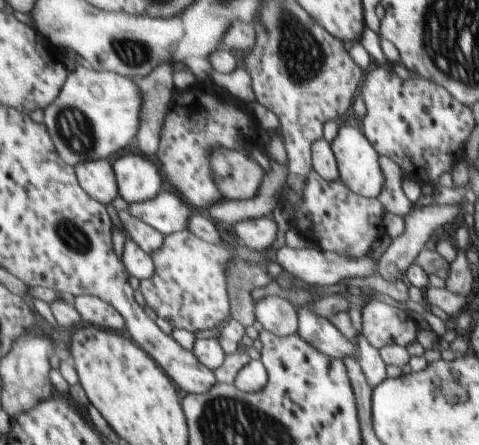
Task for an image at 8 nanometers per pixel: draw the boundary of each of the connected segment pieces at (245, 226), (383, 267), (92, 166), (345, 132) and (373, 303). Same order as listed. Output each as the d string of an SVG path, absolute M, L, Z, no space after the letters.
M256 217L235 224L235 234L241 244L263 250L272 246L278 238L278 224L272 218Z
M457 204L453 205L428 205L425 207L417 207L403 217L405 222L404 233L394 240L391 245L381 254L377 262L378 274L382 276L386 281L397 281L402 278L403 274L406 274L407 268L415 262L420 251L426 248L426 242L428 242L430 236L434 234L435 230L442 226L449 227L460 214L462 207Z
M107 159L81 162L77 165L77 173L82 186L100 202L110 204L121 195L115 165Z
M344 126L333 147L339 160L341 179L359 195L377 197L385 178L378 164L377 149L369 139L354 126Z
M371 299L362 308L362 334L373 347L406 344L416 340L416 322L398 308L392 308L382 301Z

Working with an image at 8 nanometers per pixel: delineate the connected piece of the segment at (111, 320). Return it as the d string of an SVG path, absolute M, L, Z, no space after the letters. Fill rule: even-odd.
M98 295L79 296L76 298L76 304L86 324L114 330L124 330L128 326L125 314Z

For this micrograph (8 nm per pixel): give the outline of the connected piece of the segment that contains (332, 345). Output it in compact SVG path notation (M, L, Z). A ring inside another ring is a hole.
M312 307L299 308L300 333L311 345L336 358L358 358L357 346L334 324L330 317L319 315Z

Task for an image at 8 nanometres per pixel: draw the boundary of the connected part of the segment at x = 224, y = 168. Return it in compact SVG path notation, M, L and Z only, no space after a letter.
M218 149L212 156L214 178L226 199L247 201L259 196L267 171L244 151Z

